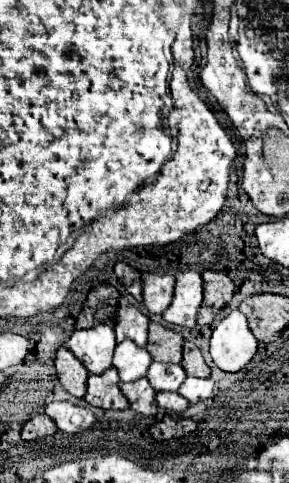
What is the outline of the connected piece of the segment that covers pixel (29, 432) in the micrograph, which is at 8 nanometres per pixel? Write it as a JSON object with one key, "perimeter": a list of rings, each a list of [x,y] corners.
{"perimeter":[[[36,415],[30,421],[26,421],[24,427],[22,427],[22,439],[24,441],[42,439],[42,437],[48,437],[48,435],[54,435],[54,433],[56,433],[56,425],[46,415]]]}

